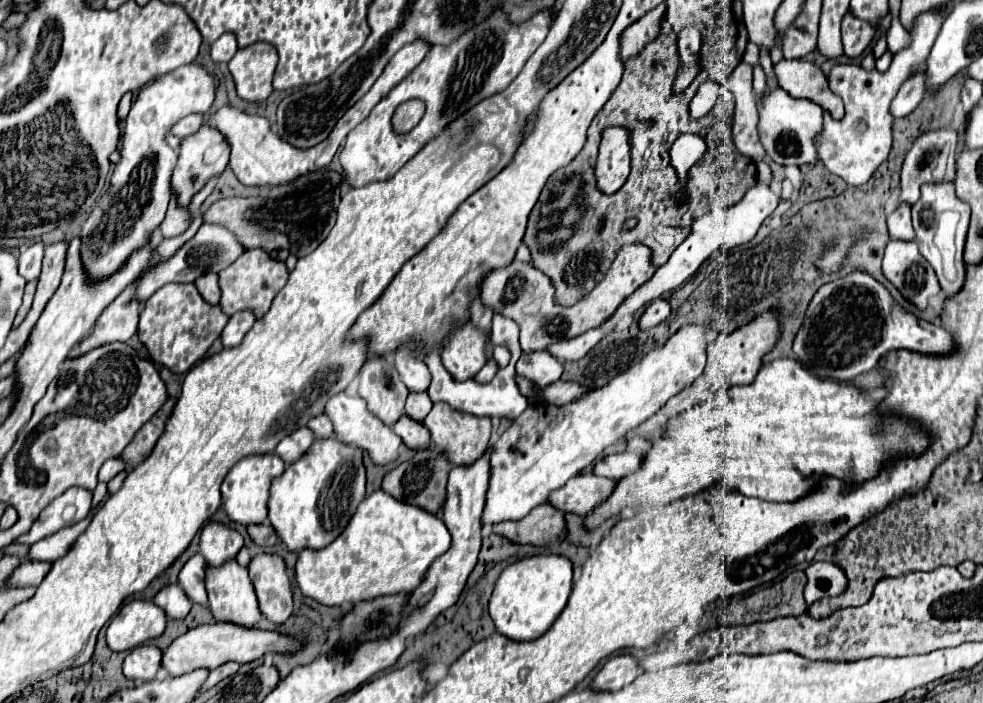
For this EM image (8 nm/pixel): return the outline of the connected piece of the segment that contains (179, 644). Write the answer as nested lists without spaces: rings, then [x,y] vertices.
[[[210,623],[210,625],[200,625],[190,629],[188,633],[180,635],[164,653],[162,667],[170,675],[184,675],[194,669],[216,669],[222,663],[236,661],[240,665],[250,663],[260,659],[266,653],[296,653],[302,649],[302,639],[296,639],[292,635],[284,635],[280,631],[260,631],[260,629],[246,629],[234,623]]]

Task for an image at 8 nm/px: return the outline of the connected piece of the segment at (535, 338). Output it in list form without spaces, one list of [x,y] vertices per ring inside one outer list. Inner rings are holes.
[[[624,245],[618,253],[616,259],[612,261],[608,273],[604,275],[606,279],[602,279],[592,293],[588,293],[588,309],[570,309],[570,307],[560,307],[554,301],[554,287],[550,283],[550,279],[534,269],[532,265],[524,265],[518,261],[512,261],[508,267],[492,271],[490,275],[484,277],[482,281],[482,303],[480,299],[470,307],[472,313],[472,325],[480,331],[484,331],[486,335],[490,335],[492,331],[492,313],[500,313],[508,319],[514,319],[520,325],[520,347],[524,353],[530,351],[542,351],[544,347],[562,341],[562,339],[572,339],[578,337],[594,327],[600,327],[606,319],[610,319],[610,315],[614,315],[614,311],[618,309],[618,305],[622,305],[622,301],[626,297],[630,297],[638,287],[642,287],[642,283],[650,281],[650,275],[654,275],[658,267],[652,263],[652,251],[646,245]]]

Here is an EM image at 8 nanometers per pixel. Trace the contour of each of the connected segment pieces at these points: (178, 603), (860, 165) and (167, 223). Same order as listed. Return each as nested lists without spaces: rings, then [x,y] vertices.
[[[178,583],[174,585],[166,585],[156,597],[154,603],[170,617],[170,619],[184,619],[190,609],[192,609],[192,601],[186,597],[186,593],[180,589]]]
[[[938,11],[924,13],[916,19],[914,29],[908,33],[912,39],[912,45],[894,55],[888,73],[880,75],[874,71],[864,71],[862,67],[848,63],[848,65],[836,65],[828,77],[830,89],[844,101],[846,115],[842,121],[834,121],[830,113],[824,113],[824,131],[818,137],[818,153],[822,163],[828,167],[830,173],[844,179],[848,185],[864,185],[872,173],[878,169],[878,165],[888,157],[890,145],[892,145],[892,115],[890,115],[890,103],[894,95],[898,93],[900,85],[906,81],[910,71],[926,61],[926,55],[930,53],[930,47],[934,45],[934,39],[938,37],[938,31],[942,27],[946,15]]]
[[[172,197],[160,228],[163,238],[173,238],[182,234],[191,224],[193,216],[186,216],[184,208],[178,208],[176,197]]]

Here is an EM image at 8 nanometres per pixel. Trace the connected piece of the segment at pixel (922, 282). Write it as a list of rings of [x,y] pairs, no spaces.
[[[890,241],[886,245],[882,273],[918,309],[926,309],[926,299],[940,293],[934,269],[920,255],[916,241]]]

